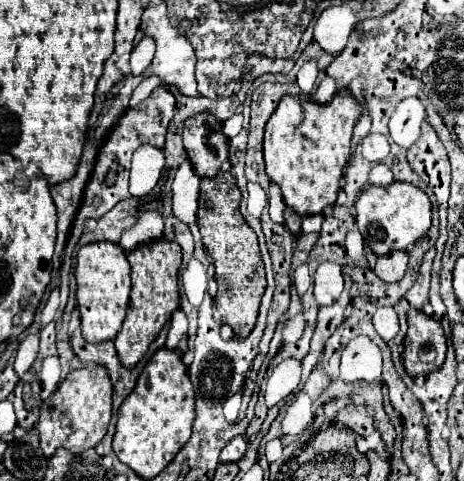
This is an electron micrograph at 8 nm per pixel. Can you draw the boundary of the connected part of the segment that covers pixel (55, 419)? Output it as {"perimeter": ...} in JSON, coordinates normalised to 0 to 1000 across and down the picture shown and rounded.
{"perimeter":[[[207,759],[194,767],[155,771],[129,805],[103,825],[86,846],[86,929],[95,950],[112,950],[125,929],[142,929],[155,942],[177,942],[185,933],[207,929],[233,896],[233,879],[241,871],[241,796],[224,763]]]}

